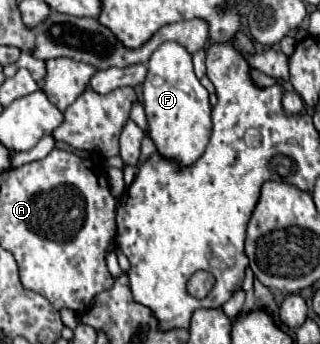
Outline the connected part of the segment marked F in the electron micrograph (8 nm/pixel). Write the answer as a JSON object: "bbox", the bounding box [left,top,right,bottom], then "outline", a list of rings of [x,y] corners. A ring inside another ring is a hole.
{"bbox":[144,42,212,166],"outline":[[[164,42],[148,60],[148,76],[144,80],[144,108],[148,116],[148,136],[154,140],[156,150],[190,166],[204,152],[212,122],[208,90],[194,74],[192,54],[178,42]]]}

